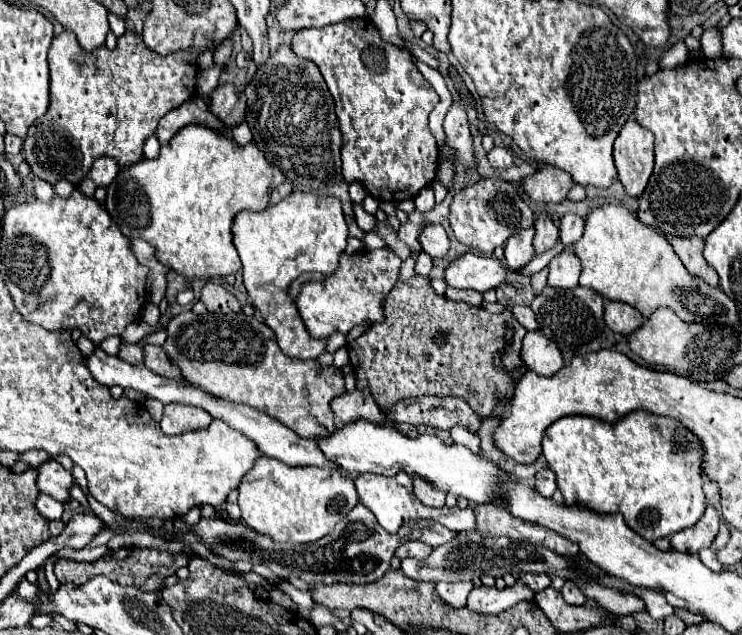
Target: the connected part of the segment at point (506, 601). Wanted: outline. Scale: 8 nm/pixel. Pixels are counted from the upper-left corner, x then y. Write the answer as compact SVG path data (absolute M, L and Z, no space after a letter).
M516 581L512 587L498 591L496 587L474 587L468 595L468 609L476 613L502 613L504 609L516 605L516 601L532 601L534 591L530 591L522 581Z

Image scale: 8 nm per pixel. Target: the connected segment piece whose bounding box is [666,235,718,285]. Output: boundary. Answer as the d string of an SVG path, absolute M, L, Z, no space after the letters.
M666 235L670 245L674 247L676 255L684 263L684 267L696 275L702 277L708 285L718 285L718 273L706 263L702 249L704 249L704 239L702 237L676 237L676 235Z

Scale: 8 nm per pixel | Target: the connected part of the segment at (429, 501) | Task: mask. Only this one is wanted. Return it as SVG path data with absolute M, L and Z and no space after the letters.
M414 477L412 481L414 481L414 493L424 505L428 505L428 507L444 505L444 493L436 493L436 489L432 489L432 485L424 485L424 481L420 481L418 477Z

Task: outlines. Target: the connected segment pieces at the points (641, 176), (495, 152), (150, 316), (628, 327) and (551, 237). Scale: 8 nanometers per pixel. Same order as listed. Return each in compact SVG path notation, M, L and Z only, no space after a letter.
M632 117L614 141L614 161L626 193L640 197L654 169L654 137Z
M494 147L488 153L488 159L496 169L508 169L512 165L512 155L510 155L510 151L506 147Z
M150 301L142 307L142 313L140 313L140 317L142 317L146 323L150 323L150 325L156 325L160 316L160 309L158 309L154 303L150 303Z
M608 301L604 307L604 321L612 331L628 335L642 325L644 317L634 307L622 301Z
M542 213L534 223L536 235L534 235L534 249L536 253L542 253L544 249L550 249L558 239L558 227L554 225L552 217Z

